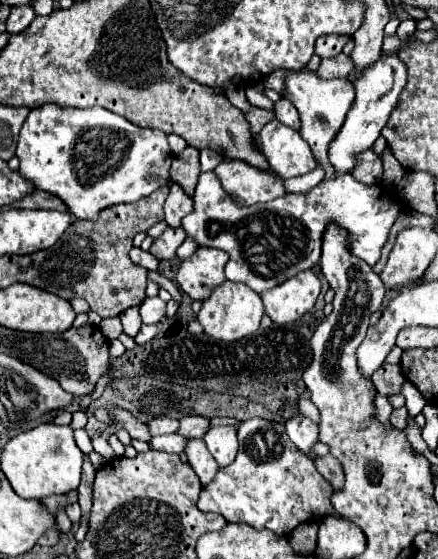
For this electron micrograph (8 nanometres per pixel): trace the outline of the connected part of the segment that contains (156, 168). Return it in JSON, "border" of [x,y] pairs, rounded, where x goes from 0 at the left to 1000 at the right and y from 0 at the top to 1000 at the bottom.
{"border":[[[105,186],[100,193],[68,197],[50,222],[37,279],[46,286],[46,315],[55,315],[82,340],[110,343],[137,354],[174,394],[224,394],[237,372],[260,365],[288,365],[347,347],[356,336],[388,329],[384,304],[393,293],[393,272],[379,240],[365,233],[320,229],[288,211],[247,200],[242,193],[128,193]]]}

